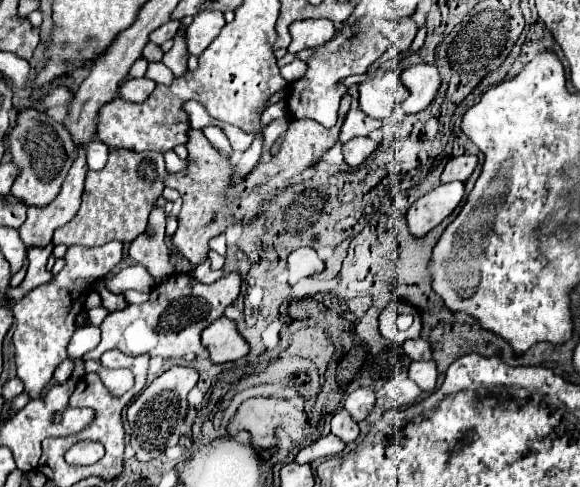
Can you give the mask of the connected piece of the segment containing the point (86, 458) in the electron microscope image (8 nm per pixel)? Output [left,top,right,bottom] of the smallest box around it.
[66,440,104,466]

